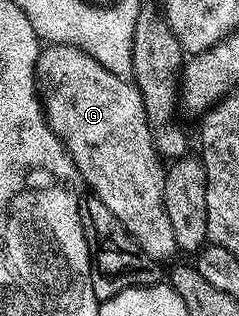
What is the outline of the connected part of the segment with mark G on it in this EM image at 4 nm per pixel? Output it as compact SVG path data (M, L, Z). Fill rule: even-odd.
M53 45L41 48L40 58L36 61L36 84L40 91L40 100L44 107L44 116L48 119L48 126L55 131L58 139L68 149L68 154L74 159L74 163L78 167L83 184L88 185L91 192L98 199L102 199L102 203L106 203L106 207L110 207L110 211L114 211L114 215L118 219L118 223L122 223L122 227L126 227L126 231L135 239L142 247L142 251L146 251L146 255L150 255L155 261L167 263L172 256L177 256L178 250L174 243L174 230L170 228L170 219L166 215L166 207L164 206L164 178L165 172L161 169L156 159L156 147L152 143L154 131L148 124L148 116L144 111L144 104L140 98L140 92L136 89L135 84L131 80L119 77L118 75L110 75L110 71L106 71L104 67L94 59L90 59L90 55L86 55L82 50L75 49L73 45Z

